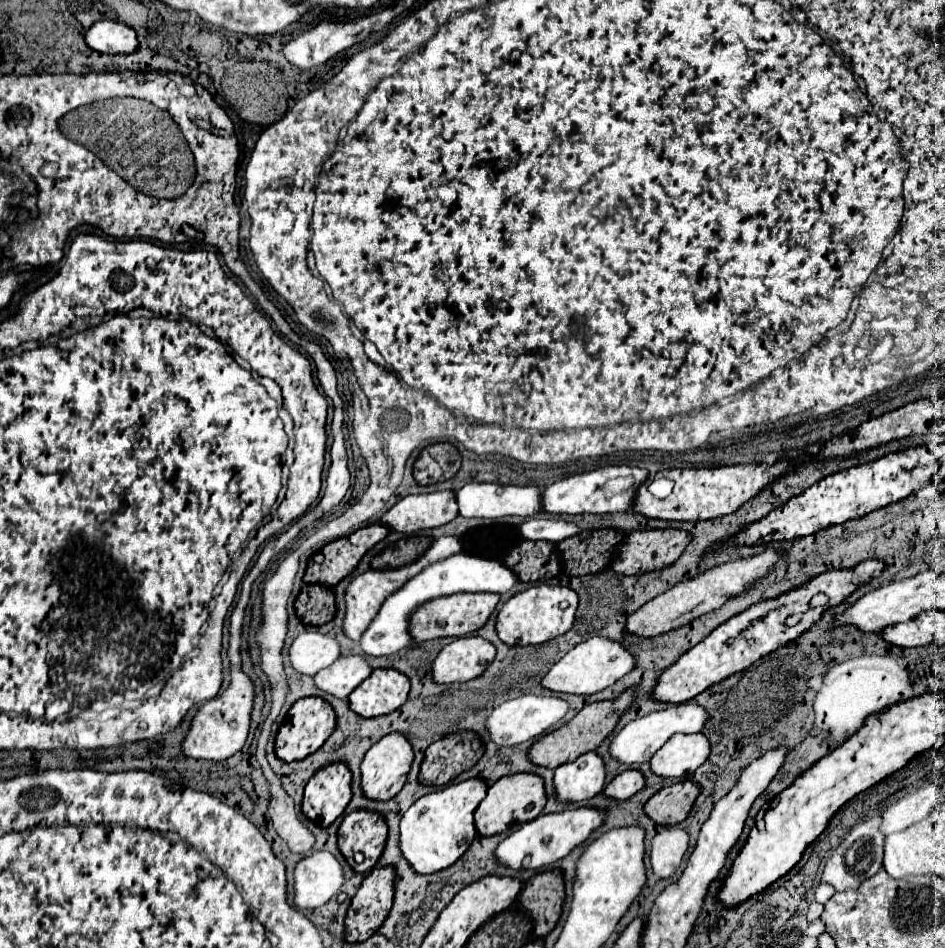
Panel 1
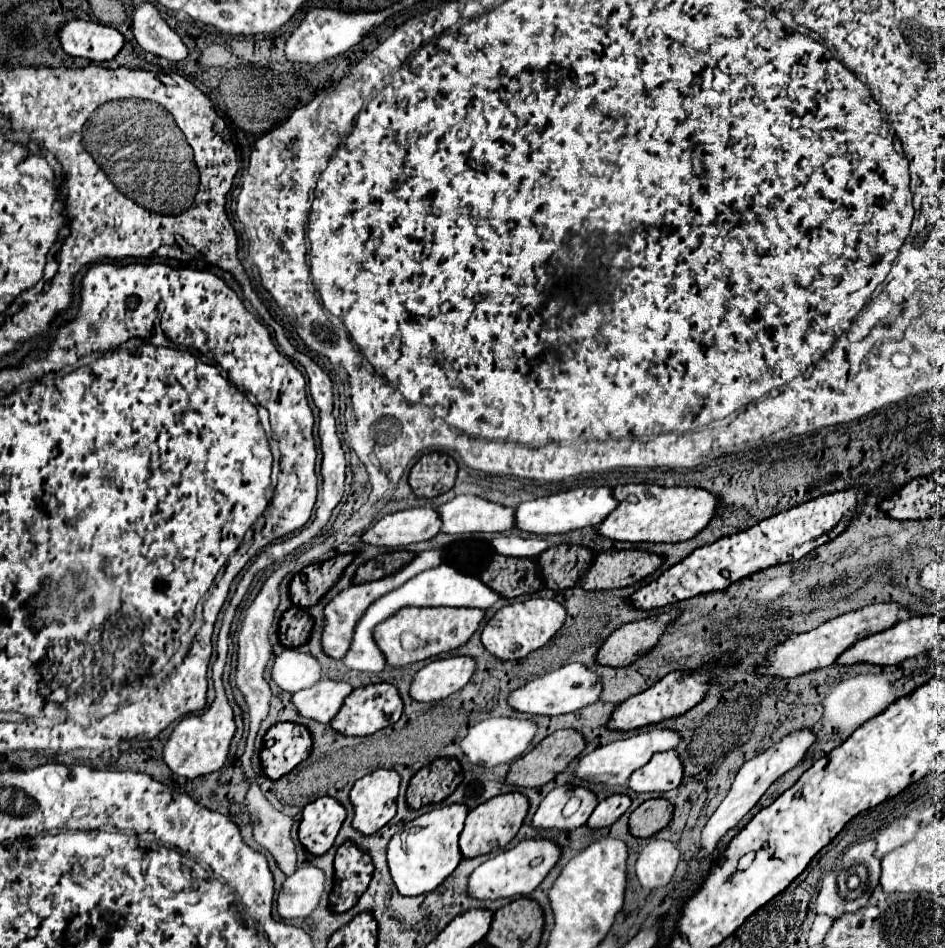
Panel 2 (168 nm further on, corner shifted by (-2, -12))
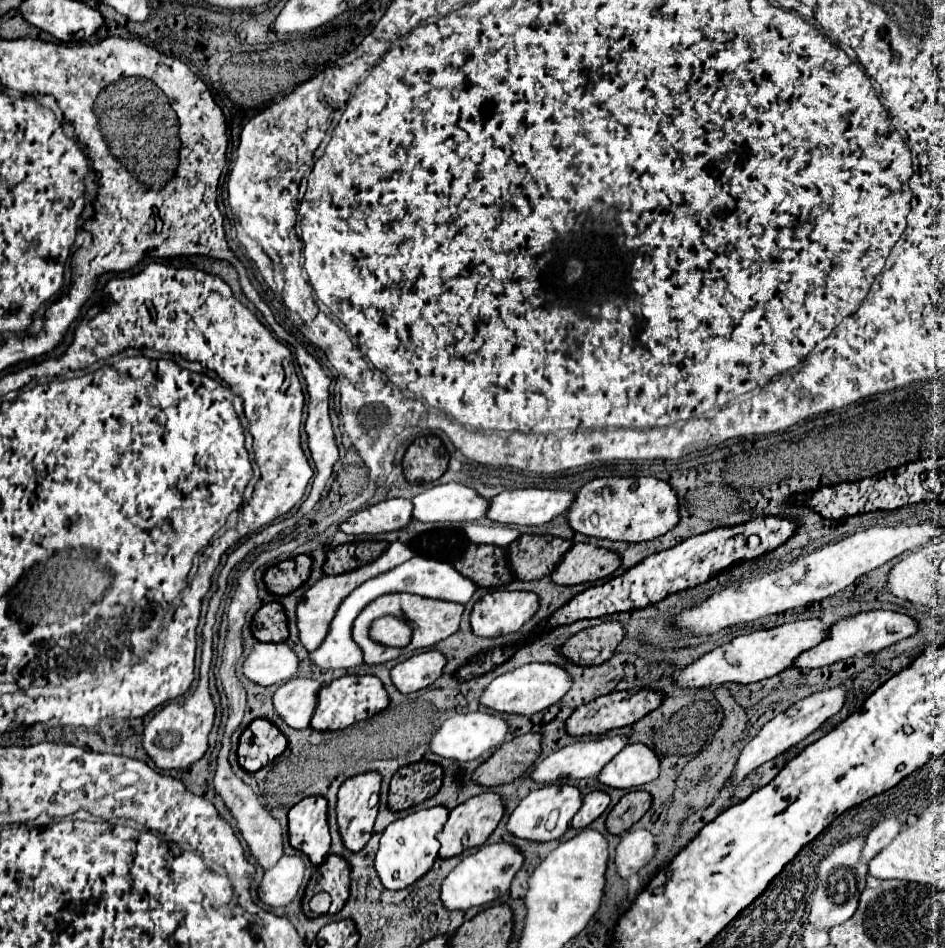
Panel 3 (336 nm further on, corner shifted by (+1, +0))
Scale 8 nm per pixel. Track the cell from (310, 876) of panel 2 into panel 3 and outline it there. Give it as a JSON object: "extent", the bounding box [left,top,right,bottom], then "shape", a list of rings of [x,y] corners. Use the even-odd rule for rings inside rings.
{"extent":[258,855,304,907],"shape":[[[284,855],[276,867],[264,873],[264,879],[258,889],[258,897],[264,905],[270,907],[286,907],[300,891],[304,879],[304,861],[296,857]]]}

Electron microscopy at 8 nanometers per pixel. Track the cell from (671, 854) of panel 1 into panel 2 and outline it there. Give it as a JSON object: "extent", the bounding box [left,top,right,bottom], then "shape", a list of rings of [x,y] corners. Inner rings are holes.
{"extent":[635,839,679,889],"shape":[[[651,839],[639,853],[635,873],[645,889],[657,889],[671,881],[679,861],[679,849],[671,841]]]}

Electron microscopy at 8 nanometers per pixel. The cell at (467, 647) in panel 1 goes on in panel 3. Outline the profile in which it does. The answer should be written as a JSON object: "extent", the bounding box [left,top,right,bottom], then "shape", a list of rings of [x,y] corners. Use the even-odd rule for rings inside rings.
{"extent":[390,651,446,693],"shape":[[[424,651],[398,663],[390,675],[400,693],[414,693],[434,683],[446,667],[446,659],[440,651]]]}

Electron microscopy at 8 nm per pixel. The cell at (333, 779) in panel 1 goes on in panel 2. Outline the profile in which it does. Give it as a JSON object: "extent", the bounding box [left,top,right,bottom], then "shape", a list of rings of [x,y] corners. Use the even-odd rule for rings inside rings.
{"extent":[299,797,345,855],"shape":[[[319,797],[303,809],[299,841],[311,855],[325,855],[345,819],[345,809],[333,797]]]}

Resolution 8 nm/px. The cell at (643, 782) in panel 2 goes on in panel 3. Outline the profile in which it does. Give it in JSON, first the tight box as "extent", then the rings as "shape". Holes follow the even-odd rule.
{"extent":[598,743,660,789],"shape":[[[634,743],[628,745],[626,751],[620,751],[620,755],[616,755],[608,767],[604,767],[604,771],[600,771],[598,781],[608,785],[608,787],[618,787],[618,789],[630,789],[630,787],[640,787],[644,783],[654,781],[660,775],[660,757],[656,755],[654,749],[650,749],[644,743]]]}

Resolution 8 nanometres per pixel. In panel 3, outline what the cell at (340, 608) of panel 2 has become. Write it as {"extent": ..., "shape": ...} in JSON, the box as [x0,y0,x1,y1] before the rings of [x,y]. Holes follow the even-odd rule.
{"extent":[296,543,416,651],"shape":[[[392,543],[388,547],[388,551],[384,551],[384,555],[380,555],[380,559],[364,565],[364,567],[358,567],[356,571],[350,571],[350,573],[342,573],[342,575],[326,575],[324,579],[320,579],[314,587],[310,587],[304,595],[304,601],[298,603],[298,609],[296,609],[296,615],[298,615],[298,629],[300,629],[300,639],[302,639],[302,645],[308,649],[308,651],[314,651],[318,649],[326,635],[328,635],[328,629],[330,629],[330,623],[340,607],[340,603],[356,589],[360,587],[364,581],[372,579],[372,577],[378,577],[398,565],[402,565],[404,561],[412,559],[416,553],[406,545],[406,543]]]}

